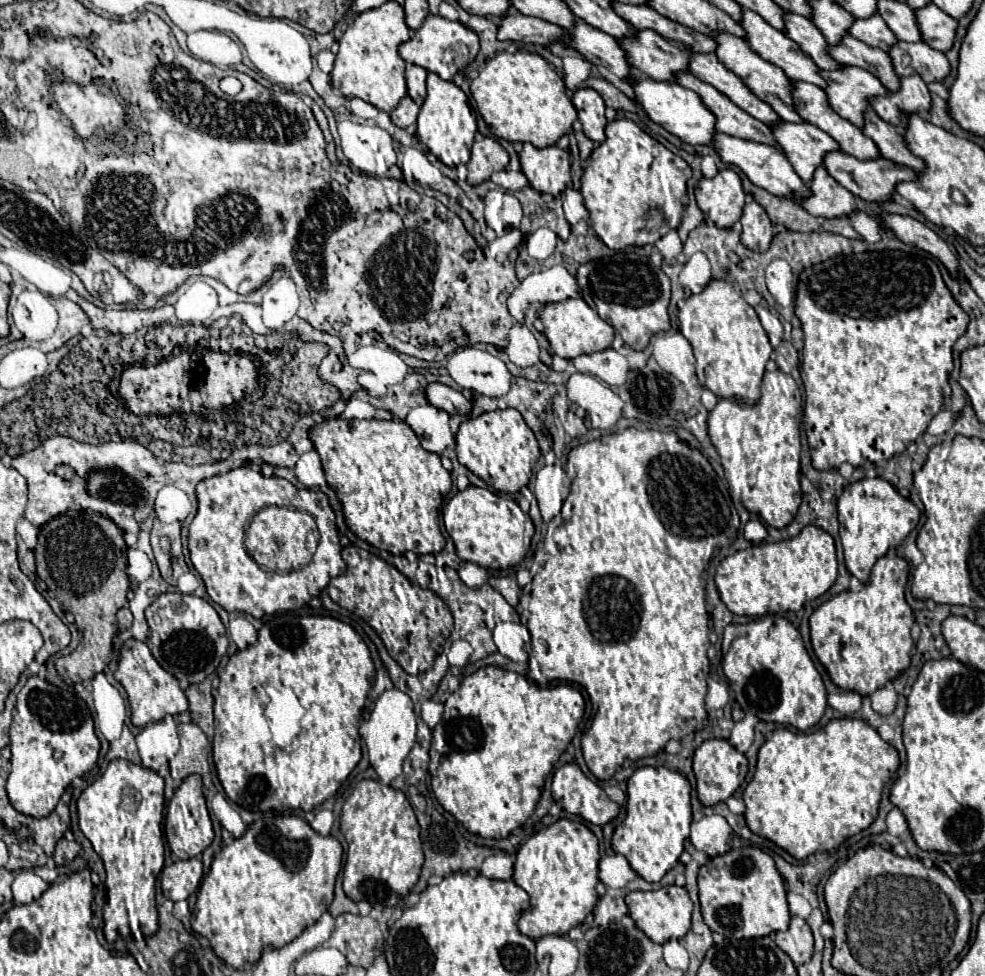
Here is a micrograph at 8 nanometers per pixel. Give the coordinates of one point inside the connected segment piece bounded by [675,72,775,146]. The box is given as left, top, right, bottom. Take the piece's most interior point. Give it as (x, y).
(728, 119)

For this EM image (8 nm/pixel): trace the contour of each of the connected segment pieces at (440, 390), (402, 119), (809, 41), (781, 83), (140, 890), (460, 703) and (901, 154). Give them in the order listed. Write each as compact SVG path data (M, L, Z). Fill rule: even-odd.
M439 382L425 386L425 400L435 408L445 410L447 414L465 416L471 412L471 402L463 396L463 392Z
M405 96L399 102L399 106L391 112L391 122L399 128L411 128L417 124L417 114L419 114L419 106L409 96Z
M785 12L785 30L783 34L791 38L807 56L813 58L813 62L821 70L835 70L839 64L827 54L827 42L823 34L817 30L817 26L809 18L801 18L799 14Z
M719 32L713 40L717 42L715 54L717 54L719 62L721 62L727 70L731 70L733 74L737 74L737 78L741 78L741 82L745 82L745 86L749 86L749 90L751 90L757 98L761 98L765 104L769 104L769 106L779 114L779 118L783 118L783 120L787 120L787 122L803 122L803 120L799 118L799 114L795 112L795 108L793 108L791 82L789 82L789 78L783 74L781 68L773 66L771 62L765 62L765 60L763 60L759 54L755 54L755 52L747 46L747 42L745 42L743 38L739 38L739 36L733 36L733 34L729 34L729 32Z
M115 758L109 762L105 774L87 786L77 798L79 810L79 828L93 844L95 852L101 856L106 872L106 898L103 906L105 920L105 938L107 942L115 942L117 938L133 938L139 941L159 928L157 906L155 906L155 880L164 867L164 838L161 822L164 819L164 780L155 770L145 770L145 766L133 764L123 758Z
M499 666L479 668L475 674L463 678L459 692L449 694L443 720L433 728L431 756L437 756L437 768L431 774L431 790L435 798L469 832L495 840L507 838L533 814L543 782L573 740L583 710L585 700L581 692L569 684L542 688L527 677Z
M865 110L863 118L865 118L865 124L863 124L861 130L863 130L865 136L869 136L875 142L875 146L879 148L879 152L881 152L883 158L889 158L889 160L893 160L897 164L909 166L909 168L913 168L917 172L925 166L921 162L921 158L913 156L907 150L903 136L891 124L887 124L885 120L881 120L873 110Z

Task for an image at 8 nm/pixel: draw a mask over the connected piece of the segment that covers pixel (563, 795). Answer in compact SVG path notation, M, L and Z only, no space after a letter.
M575 762L555 770L551 790L555 802L563 810L591 824L603 826L619 814L619 804L615 804L599 784L589 780Z

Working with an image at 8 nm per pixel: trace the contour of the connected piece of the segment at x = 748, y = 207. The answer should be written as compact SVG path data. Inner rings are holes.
M749 200L743 208L741 216L741 242L755 250L755 252L765 252L773 240L773 224L767 216L767 212L755 202Z

